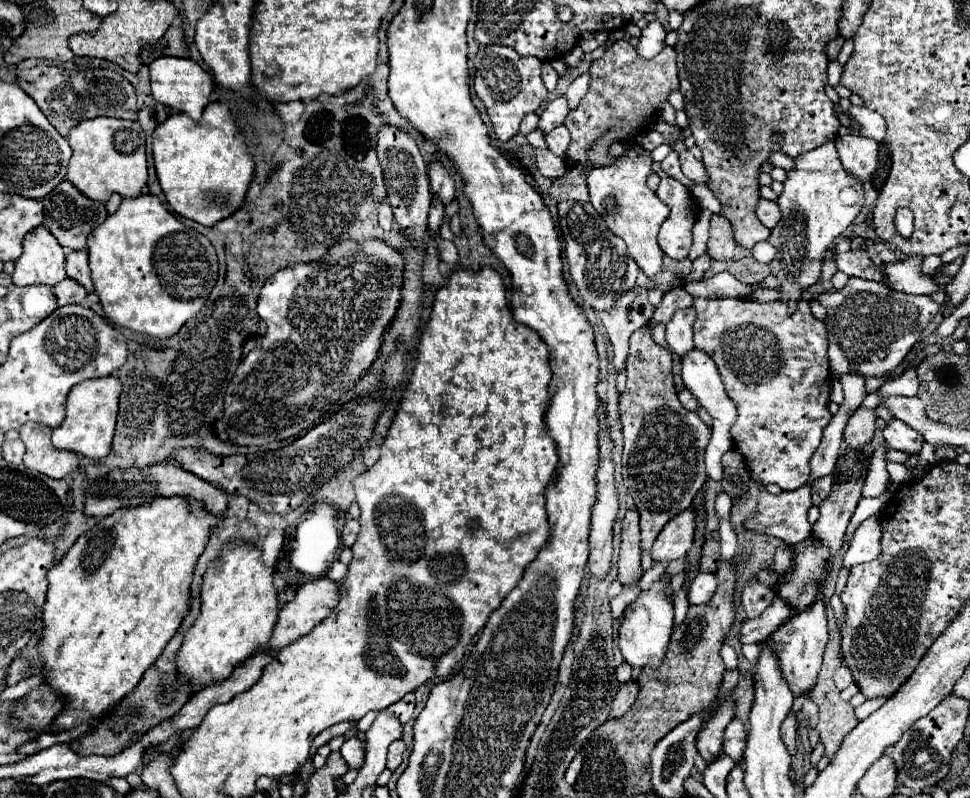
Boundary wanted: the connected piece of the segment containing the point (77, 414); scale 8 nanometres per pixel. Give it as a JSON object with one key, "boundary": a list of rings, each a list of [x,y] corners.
{"boundary":[[[115,375],[101,379],[87,379],[75,385],[67,395],[63,423],[53,429],[53,445],[57,449],[73,451],[89,459],[105,457],[111,449],[111,437],[115,431],[119,409],[119,395],[121,395],[121,379]]]}

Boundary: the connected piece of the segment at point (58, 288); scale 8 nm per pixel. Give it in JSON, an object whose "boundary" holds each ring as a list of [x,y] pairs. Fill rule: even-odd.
{"boundary":[[[65,277],[61,283],[53,285],[53,293],[57,295],[59,305],[67,305],[67,303],[83,303],[87,291],[85,287],[81,287],[77,281],[73,281],[71,277]]]}

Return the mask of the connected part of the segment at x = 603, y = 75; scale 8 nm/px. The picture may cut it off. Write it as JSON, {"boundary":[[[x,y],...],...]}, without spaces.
{"boundary":[[[621,39],[613,43],[601,59],[591,63],[591,87],[581,99],[579,107],[569,113],[565,127],[571,133],[571,145],[565,153],[567,171],[553,179],[549,197],[555,201],[589,201],[585,167],[605,167],[613,165],[617,157],[609,155],[609,147],[617,141],[637,137],[645,129],[653,129],[657,121],[659,107],[669,101],[669,95],[679,89],[675,49],[663,47],[663,51],[653,59],[643,59],[635,47]]]}

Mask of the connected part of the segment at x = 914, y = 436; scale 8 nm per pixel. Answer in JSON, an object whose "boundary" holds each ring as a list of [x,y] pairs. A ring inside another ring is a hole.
{"boundary":[[[895,417],[889,419],[883,429],[883,437],[891,449],[901,449],[911,455],[921,451],[923,437],[915,429],[911,429],[907,423],[903,423],[901,419],[895,419]]]}

